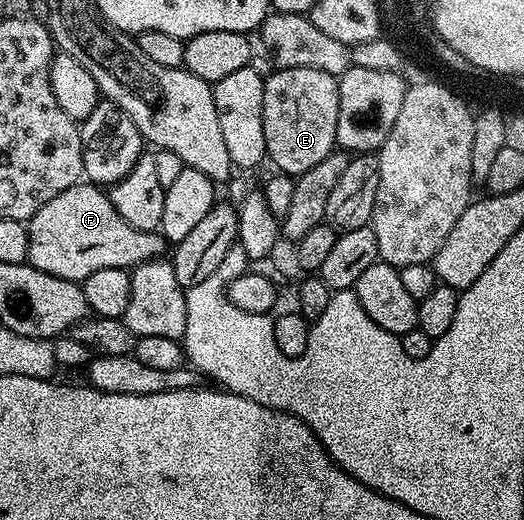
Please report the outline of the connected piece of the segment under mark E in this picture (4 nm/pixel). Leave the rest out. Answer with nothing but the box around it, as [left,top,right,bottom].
[264,67,340,178]

